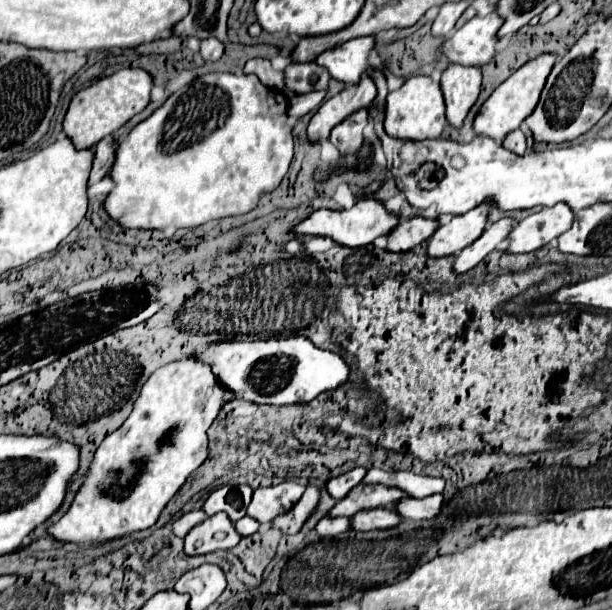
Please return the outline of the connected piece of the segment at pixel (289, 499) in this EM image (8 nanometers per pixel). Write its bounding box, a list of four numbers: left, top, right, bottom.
[248,482,306,524]

